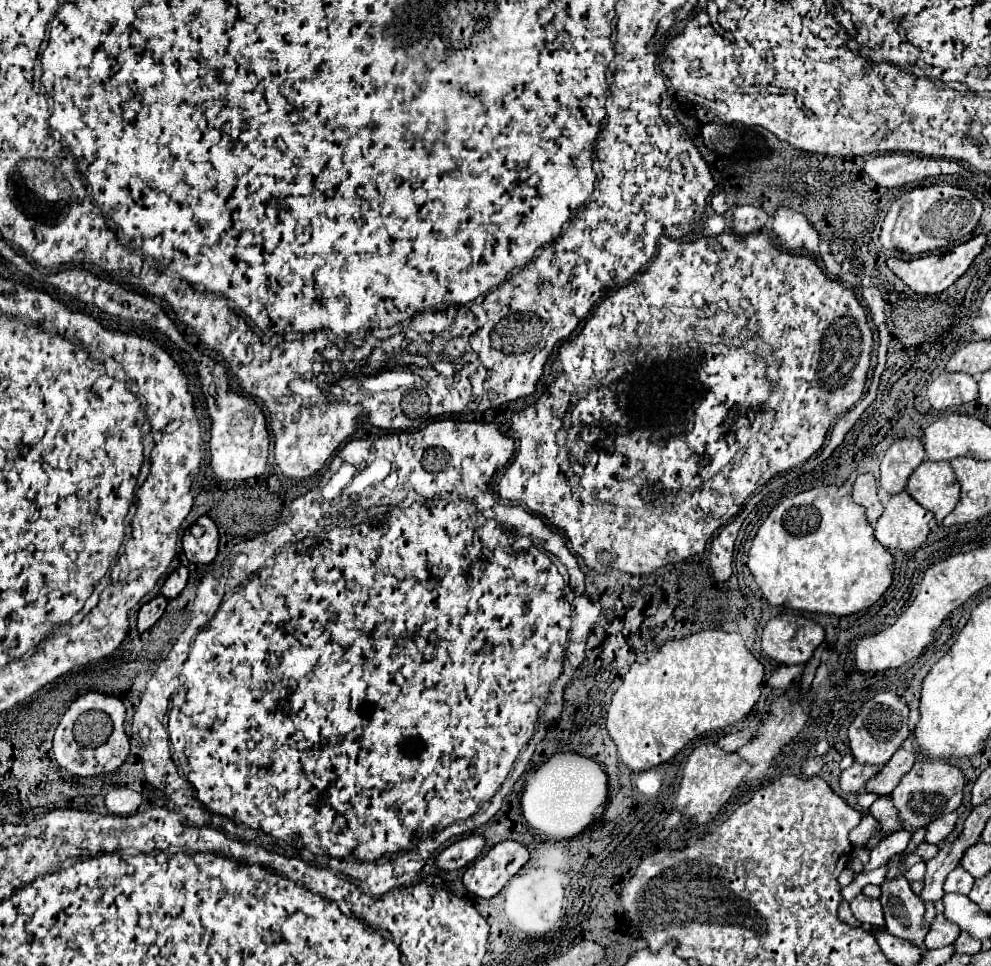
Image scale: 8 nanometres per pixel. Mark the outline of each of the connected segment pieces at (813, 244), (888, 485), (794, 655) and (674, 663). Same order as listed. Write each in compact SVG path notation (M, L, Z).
M778 208L773 219L774 236L780 240L780 244L786 250L798 252L798 248L806 246L808 254L812 254L812 256L818 254L818 242L820 242L818 232L808 224L808 220L802 214L792 212L788 208Z
M900 438L888 450L880 462L880 486L888 494L900 494L906 490L910 474L924 462L924 446L918 438Z
M782 612L764 626L762 650L780 664L806 664L822 640L824 630L818 622L800 614Z
M706 630L682 640L670 640L648 662L636 662L630 666L622 686L612 696L606 716L606 730L618 748L622 764L626 764L632 772L644 772L652 766L668 762L694 736L744 718L758 702L762 682L764 666L748 652L740 634Z

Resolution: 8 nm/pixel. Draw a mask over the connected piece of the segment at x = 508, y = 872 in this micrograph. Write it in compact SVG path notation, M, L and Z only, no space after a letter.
M504 840L492 846L486 856L474 860L466 868L462 882L468 892L480 898L494 898L526 862L528 850L520 842Z

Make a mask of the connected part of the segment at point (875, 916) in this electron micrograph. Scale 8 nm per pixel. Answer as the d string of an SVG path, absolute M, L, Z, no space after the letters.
M856 896L850 902L850 908L854 912L854 916L864 922L864 924L876 924L876 926L884 926L883 908L879 899L870 899L866 896Z

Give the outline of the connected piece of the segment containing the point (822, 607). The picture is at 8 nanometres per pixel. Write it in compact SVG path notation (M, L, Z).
M820 486L782 500L768 514L752 540L748 567L772 606L848 616L870 608L888 590L894 558L878 544L864 508L850 494L840 494L838 486Z

